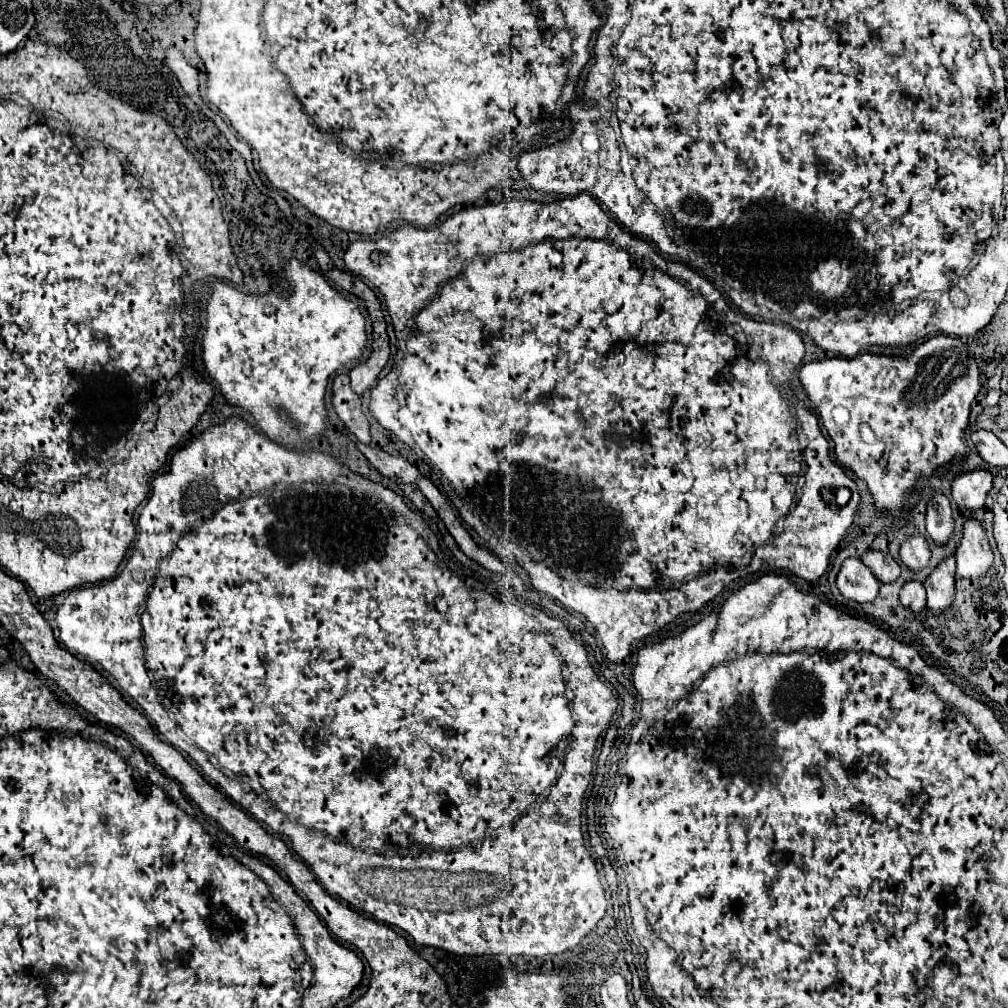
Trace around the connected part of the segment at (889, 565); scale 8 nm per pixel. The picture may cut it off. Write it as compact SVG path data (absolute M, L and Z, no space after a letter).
M867 550L861 556L861 562L877 576L879 582L883 584L891 584L899 578L899 564L889 556L889 554L881 554L881 552L873 552Z

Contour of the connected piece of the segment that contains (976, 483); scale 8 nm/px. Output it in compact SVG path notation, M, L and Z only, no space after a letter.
M975 470L975 472L955 476L951 484L953 500L957 502L959 508L967 512L985 508L985 498L991 490L991 480L993 476L987 470Z

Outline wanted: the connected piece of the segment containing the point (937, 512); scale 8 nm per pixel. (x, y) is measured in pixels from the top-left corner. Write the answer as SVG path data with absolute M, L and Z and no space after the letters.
M937 494L927 504L927 534L935 544L943 546L953 536L953 528L955 528L955 520L951 514L949 500L943 494Z

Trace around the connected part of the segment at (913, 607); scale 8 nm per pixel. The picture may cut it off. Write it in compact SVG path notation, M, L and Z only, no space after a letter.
M907 582L901 588L901 604L911 612L923 612L925 610L925 588L921 582Z

